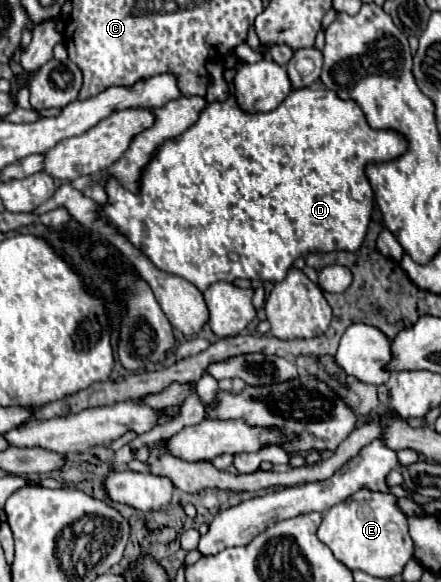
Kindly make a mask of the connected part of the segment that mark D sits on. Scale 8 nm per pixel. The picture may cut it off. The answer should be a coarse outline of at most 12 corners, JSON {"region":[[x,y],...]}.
{"region":[[230,86],[98,216],[200,292],[360,248],[354,100]]}

